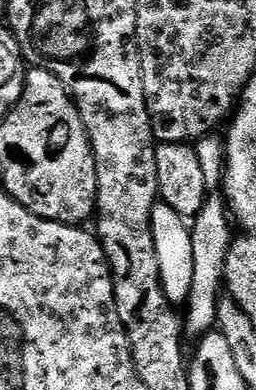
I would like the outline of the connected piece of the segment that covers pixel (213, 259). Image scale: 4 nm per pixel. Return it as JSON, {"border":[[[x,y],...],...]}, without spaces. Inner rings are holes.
{"border":[[[212,134],[202,136],[200,140],[193,144],[198,160],[201,162],[201,171],[205,174],[205,190],[207,197],[201,206],[201,210],[193,217],[190,225],[191,241],[193,242],[193,286],[189,290],[189,298],[185,305],[185,332],[188,337],[202,338],[215,328],[217,318],[217,306],[221,295],[221,285],[223,284],[223,258],[225,253],[231,249],[233,239],[233,220],[229,215],[228,205],[225,203],[225,193],[223,191],[223,173],[225,171],[225,140],[222,135]]]}

